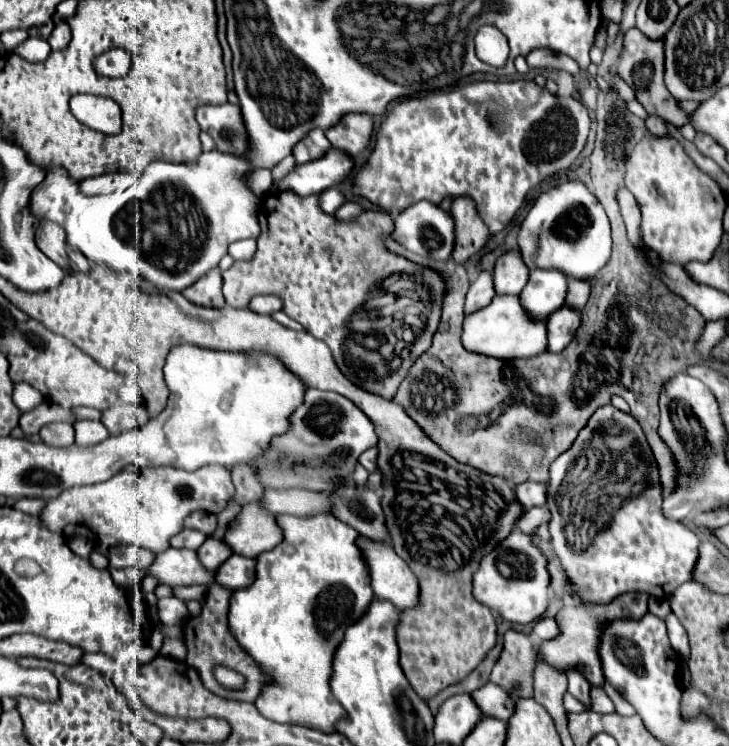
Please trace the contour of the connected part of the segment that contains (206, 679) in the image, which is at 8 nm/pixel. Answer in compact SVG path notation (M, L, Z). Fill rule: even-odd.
M209 585L207 587L207 595L205 595L205 605L199 617L191 617L185 627L183 627L183 641L187 647L187 657L185 663L189 667L195 667L199 671L199 677L203 681L203 685L209 691L215 691L217 695L223 695L225 699L239 699L239 701L251 701L257 699L259 695L259 687L265 681L265 677L261 675L257 663L253 663L253 659L241 649L241 645L235 641L235 637L229 633L227 629L227 611L229 611L229 597L231 593L219 585ZM215 667L227 667L239 675L245 677L245 685L243 689L227 689L223 687L217 679L215 679Z

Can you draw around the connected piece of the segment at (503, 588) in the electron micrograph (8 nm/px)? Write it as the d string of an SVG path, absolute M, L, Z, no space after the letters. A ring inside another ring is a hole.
M513 531L491 553L487 553L473 575L473 597L499 613L505 621L527 625L539 619L549 605L549 575L541 551L529 535Z

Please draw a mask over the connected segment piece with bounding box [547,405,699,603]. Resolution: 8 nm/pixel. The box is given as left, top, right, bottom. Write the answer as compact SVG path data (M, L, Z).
M603 405L597 409L597 413L589 419L591 423L583 429L581 437L575 441L575 445L565 451L549 469L549 481L547 481L547 505L551 509L551 521L549 521L549 531L553 537L551 549L559 557L563 571L567 571L567 577L571 583L577 587L581 599L585 603L609 603L621 593L627 591L643 591L649 593L651 597L669 597L675 587L683 585L689 581L691 567L695 565L697 559L697 547L699 547L699 537L689 529L683 527L679 521L665 519L661 513L661 501L663 501L663 491L643 491L643 495L637 495L635 499L629 499L615 511L607 531L601 531L595 535L593 543L589 543L583 551L575 551L571 543L567 543L567 537L563 533L563 519L561 513L553 501L553 497L559 493L561 483L571 469L571 463L575 463L575 455L579 455L583 443L587 443L589 433L593 433L595 427L605 427L615 419L621 427L631 431L639 443L639 451L645 459L653 459L653 451L649 443L645 441L645 433L641 429L641 423L631 415L625 413L613 405Z

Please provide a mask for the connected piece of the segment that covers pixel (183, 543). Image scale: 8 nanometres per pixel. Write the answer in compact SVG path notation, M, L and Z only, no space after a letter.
M183 529L179 535L171 539L171 547L187 547L187 549L197 549L203 541L207 539L205 533L197 529Z

